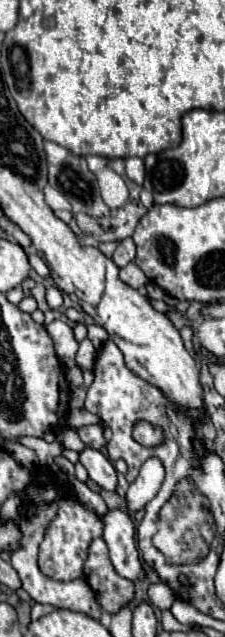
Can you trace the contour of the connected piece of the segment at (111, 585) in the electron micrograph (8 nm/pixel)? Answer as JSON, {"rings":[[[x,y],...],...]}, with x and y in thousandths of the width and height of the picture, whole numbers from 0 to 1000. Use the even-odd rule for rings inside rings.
{"rings":[[[427,845],[391,857],[391,873],[373,882],[373,907],[400,923],[444,936],[444,948],[471,961],[507,964],[542,948],[569,948],[596,939],[596,914],[524,904],[489,885],[471,854],[453,845]]]}

